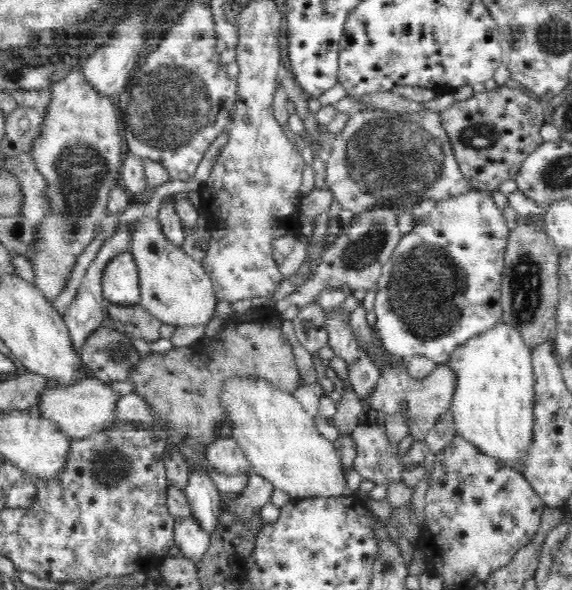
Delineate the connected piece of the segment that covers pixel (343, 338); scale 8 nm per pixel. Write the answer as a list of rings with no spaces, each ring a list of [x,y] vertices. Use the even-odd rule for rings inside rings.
[[[350,295],[333,312],[323,310],[327,345],[334,351],[336,358],[341,358],[349,365],[362,355],[352,327],[352,315],[361,306],[362,302]]]

